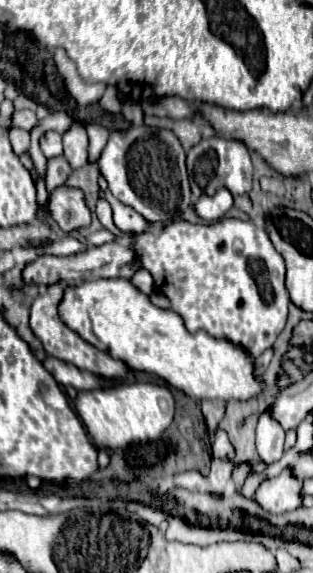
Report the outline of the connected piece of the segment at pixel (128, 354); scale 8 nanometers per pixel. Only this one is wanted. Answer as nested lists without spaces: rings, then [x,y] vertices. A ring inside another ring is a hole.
[[[92,279],[92,281],[80,281],[74,287],[64,289],[64,297],[58,305],[60,319],[78,333],[86,343],[94,345],[98,351],[110,355],[112,359],[124,361],[130,369],[154,373],[156,377],[164,379],[170,387],[180,389],[188,397],[194,399],[250,399],[256,397],[264,383],[256,381],[252,375],[252,361],[246,351],[236,349],[224,339],[214,339],[206,331],[188,333],[180,315],[170,309],[160,309],[150,303],[148,295],[138,291],[128,279]]]

